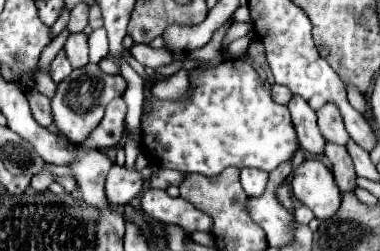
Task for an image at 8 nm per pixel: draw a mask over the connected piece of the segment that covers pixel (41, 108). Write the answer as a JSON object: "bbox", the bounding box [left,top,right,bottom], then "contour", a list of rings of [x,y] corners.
{"bbox":[29,91,53,127],"contour":[[[31,91],[29,93],[29,105],[31,105],[31,113],[35,117],[35,121],[43,127],[49,127],[53,123],[51,117],[51,107],[49,107],[49,97],[45,97],[39,91]]]}

